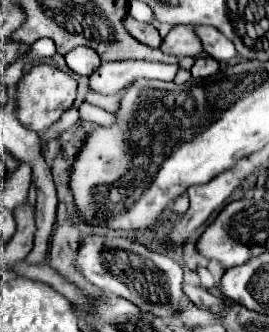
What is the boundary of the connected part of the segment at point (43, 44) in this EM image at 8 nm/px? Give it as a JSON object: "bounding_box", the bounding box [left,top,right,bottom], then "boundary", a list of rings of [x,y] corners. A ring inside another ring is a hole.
{"bounding_box":[26,38,56,62],"boundary":[[[40,38],[38,42],[32,44],[32,50],[30,50],[30,54],[26,56],[26,62],[28,62],[30,58],[46,58],[46,56],[54,56],[54,54],[56,54],[54,42],[52,42],[50,38]]]}

